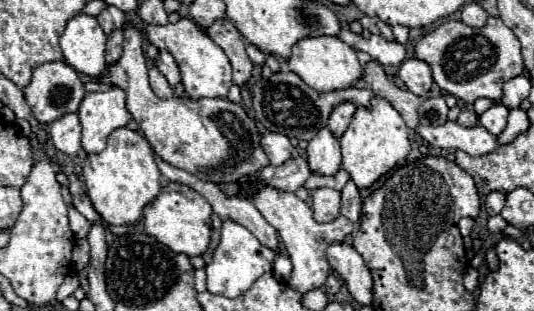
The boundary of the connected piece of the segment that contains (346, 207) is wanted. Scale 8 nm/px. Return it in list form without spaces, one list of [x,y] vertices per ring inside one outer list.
[[[348,180],[348,184],[342,190],[342,202],[340,202],[340,214],[346,216],[352,222],[358,222],[360,218],[360,208],[362,208],[362,198],[360,192],[356,188],[356,184],[352,184],[352,180]]]

